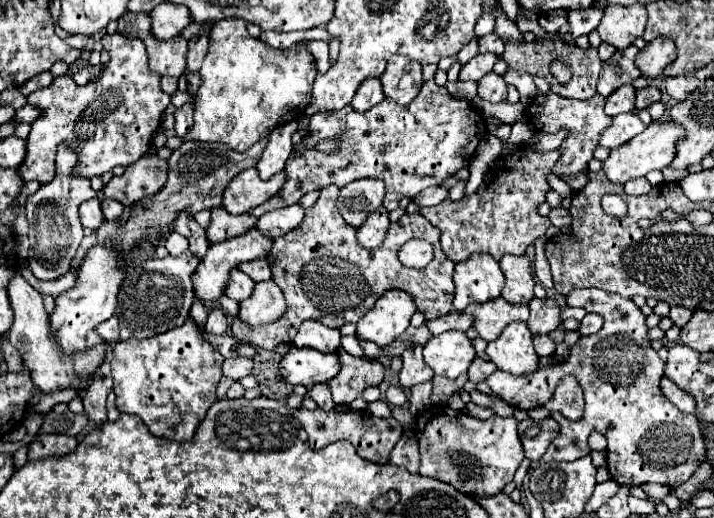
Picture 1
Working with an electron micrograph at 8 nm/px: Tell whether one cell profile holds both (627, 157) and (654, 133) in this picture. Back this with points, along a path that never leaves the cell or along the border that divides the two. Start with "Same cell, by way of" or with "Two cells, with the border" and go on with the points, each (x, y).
Same cell, by way of (644, 148)

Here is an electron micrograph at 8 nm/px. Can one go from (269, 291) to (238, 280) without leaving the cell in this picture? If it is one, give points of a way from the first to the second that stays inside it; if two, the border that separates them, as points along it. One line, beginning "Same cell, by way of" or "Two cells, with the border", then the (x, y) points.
Two cells, with the border (240, 303), (243, 302), (243, 300), (247, 300), (247, 298), (251, 296), (256, 283)

